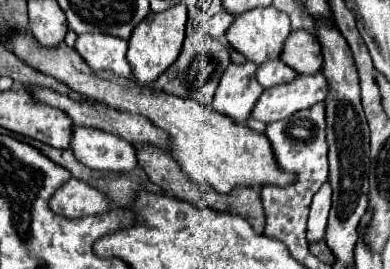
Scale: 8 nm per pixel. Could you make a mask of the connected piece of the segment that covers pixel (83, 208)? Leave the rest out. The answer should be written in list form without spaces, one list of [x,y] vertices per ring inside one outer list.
[[[69,179],[61,189],[49,199],[49,209],[61,217],[77,219],[85,215],[101,215],[109,211],[109,197],[93,189],[85,181]]]

